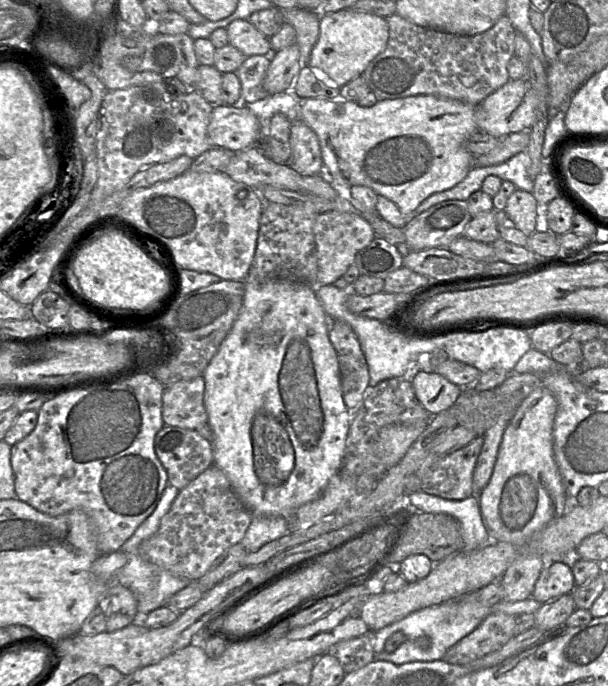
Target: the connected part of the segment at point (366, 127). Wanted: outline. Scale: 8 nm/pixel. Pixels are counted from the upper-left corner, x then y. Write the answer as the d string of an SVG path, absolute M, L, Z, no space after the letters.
M435 95L378 100L370 107L342 99L302 98L299 119L316 133L324 174L339 188L355 185L370 187L378 195L394 202L403 215L412 216L425 199L453 188L475 166L475 157L464 148L464 141L478 130L476 107Z

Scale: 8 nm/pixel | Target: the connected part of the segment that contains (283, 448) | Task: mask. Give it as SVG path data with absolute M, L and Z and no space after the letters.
M245 280L241 310L203 372L207 423L213 430L213 465L225 473L254 516L282 516L287 520L298 507L317 498L342 466L351 411L344 403L327 316L312 285L288 280L253 285Z

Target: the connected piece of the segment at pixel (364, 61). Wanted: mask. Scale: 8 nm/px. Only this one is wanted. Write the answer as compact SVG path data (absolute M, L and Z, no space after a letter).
M351 8L321 13L319 23L319 37L311 51L308 66L323 70L338 84L338 88L359 77L370 62L384 51L389 38L385 17Z

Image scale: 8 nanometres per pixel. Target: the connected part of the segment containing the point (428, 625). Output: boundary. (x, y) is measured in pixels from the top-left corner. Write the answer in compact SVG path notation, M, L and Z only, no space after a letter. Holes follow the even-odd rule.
M472 592L438 605L423 608L372 634L372 645L376 653L374 661L385 660L401 665L415 661L440 660L450 647L470 634L488 615L493 613L505 613L512 616L534 614L541 605L540 602L530 597L516 602L502 600L492 607L487 607L481 604L476 599L476 593ZM394 632L402 632L406 641L394 652L388 653L385 651L385 642Z

